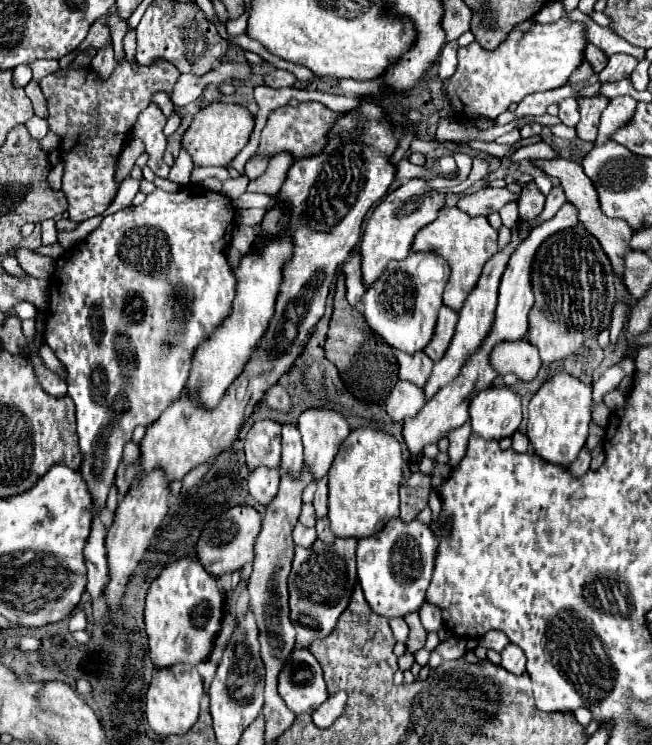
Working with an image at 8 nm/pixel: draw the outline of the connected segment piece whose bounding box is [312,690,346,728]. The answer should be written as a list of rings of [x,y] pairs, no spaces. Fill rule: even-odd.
[[[340,690],[340,692],[328,696],[328,700],[312,714],[314,724],[318,728],[330,728],[344,712],[344,706],[346,706],[346,692]]]

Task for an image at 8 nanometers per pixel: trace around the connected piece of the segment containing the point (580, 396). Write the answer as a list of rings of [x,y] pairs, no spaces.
[[[556,374],[542,384],[528,406],[526,436],[534,446],[534,454],[558,466],[570,466],[588,438],[588,424],[592,412],[592,386],[580,382],[570,374]]]

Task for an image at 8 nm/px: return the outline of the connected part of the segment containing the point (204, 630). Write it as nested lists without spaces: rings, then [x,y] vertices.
[[[196,558],[178,560],[178,564],[166,566],[150,584],[144,622],[150,660],[156,668],[168,668],[178,662],[190,666],[204,662],[214,648],[214,638],[218,636],[222,622],[222,594],[216,586],[216,578],[210,576]]]

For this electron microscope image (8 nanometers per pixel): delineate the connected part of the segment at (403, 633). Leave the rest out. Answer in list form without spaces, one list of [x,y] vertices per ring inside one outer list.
[[[392,618],[390,620],[390,628],[392,628],[392,634],[396,638],[396,642],[406,642],[408,638],[408,624],[404,622],[404,618]]]

